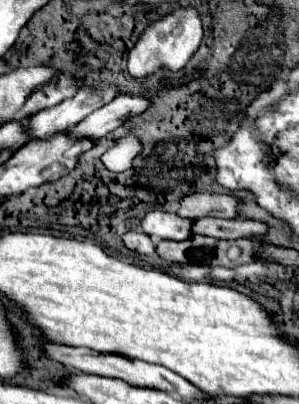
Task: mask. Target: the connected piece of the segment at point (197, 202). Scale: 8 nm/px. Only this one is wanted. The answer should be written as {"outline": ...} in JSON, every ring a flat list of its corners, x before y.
{"outline":[[192,193,180,201,180,217,200,219,200,217,222,217,234,219,240,215,240,199,234,195,218,193]]}

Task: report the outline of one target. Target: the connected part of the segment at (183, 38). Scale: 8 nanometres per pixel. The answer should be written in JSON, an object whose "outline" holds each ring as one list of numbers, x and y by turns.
{"outline":[[176,9,160,21,154,21,138,39,136,47,128,53,128,73,138,81,142,77,152,77,154,73,180,73,192,55,198,51,202,41,202,21,196,9]]}

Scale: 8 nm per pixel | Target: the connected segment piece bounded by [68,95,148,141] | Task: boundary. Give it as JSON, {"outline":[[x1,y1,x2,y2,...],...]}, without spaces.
{"outline":[[118,95,108,105,94,111,90,117,80,121,80,125,68,131,70,137,76,139,92,139,98,141,100,137,118,129,128,117,134,117,148,109,148,99,132,97,132,95]]}

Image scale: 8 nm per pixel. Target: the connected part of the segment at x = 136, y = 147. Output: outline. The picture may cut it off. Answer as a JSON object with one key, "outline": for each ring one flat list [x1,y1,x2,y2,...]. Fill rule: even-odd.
{"outline":[[130,131,120,137,112,149,104,153,104,167,112,173,124,173,132,167,136,155,140,155,140,137]]}

